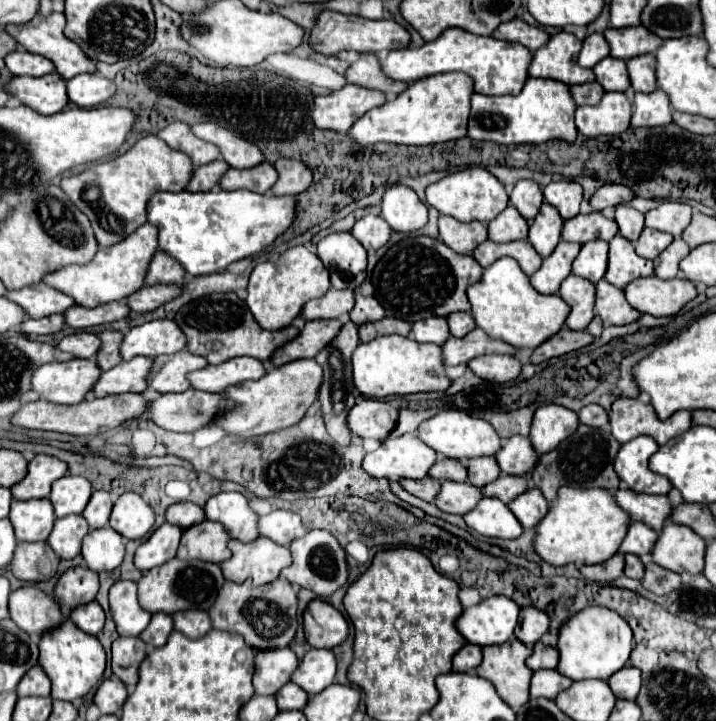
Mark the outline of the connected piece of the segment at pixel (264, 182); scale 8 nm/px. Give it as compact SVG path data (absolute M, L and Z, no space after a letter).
M263 161L251 169L227 169L227 173L221 177L219 187L221 189L247 189L255 193L267 193L271 185L277 181L277 171L271 163Z

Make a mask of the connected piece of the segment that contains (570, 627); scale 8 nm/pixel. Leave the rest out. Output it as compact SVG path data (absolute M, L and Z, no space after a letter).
M587 607L571 621L565 621L559 631L559 667L557 671L573 681L603 679L607 681L615 671L625 667L633 649L633 631L623 617L605 607Z

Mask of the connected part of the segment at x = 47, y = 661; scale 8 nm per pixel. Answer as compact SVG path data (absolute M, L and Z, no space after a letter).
M71 619L59 625L59 629L45 633L41 637L39 651L41 651L39 663L53 683L53 689L51 689L53 699L73 701L77 697L85 697L93 687L101 683L101 677L105 671L105 651L97 641L97 637L83 633L77 625L73 625Z

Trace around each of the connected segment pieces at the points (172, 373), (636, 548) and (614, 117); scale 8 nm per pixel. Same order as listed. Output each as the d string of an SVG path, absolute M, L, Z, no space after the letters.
M179 351L173 355L161 357L159 365L155 365L147 377L147 385L159 393L181 393L187 391L189 383L185 375L195 369L203 369L207 361L203 357L193 355L189 351Z
M631 523L627 529L627 535L623 543L619 545L619 553L635 553L639 557L647 557L651 551L651 545L655 543L657 531L643 523Z
M605 93L597 105L575 109L575 125L587 137L619 135L629 127L631 101L627 93Z

